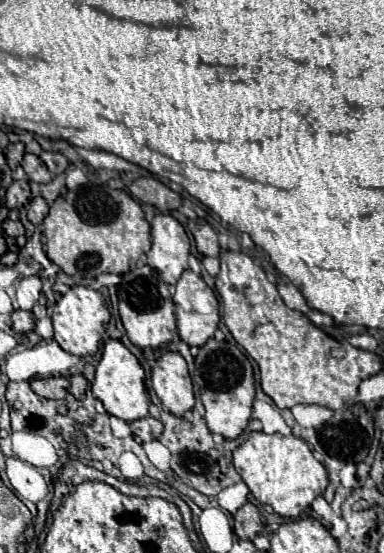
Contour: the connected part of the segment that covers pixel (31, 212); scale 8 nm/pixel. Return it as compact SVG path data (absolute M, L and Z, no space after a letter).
M34 197L30 201L30 207L28 207L28 219L34 225L40 225L46 215L48 215L48 203L44 201L44 197Z

